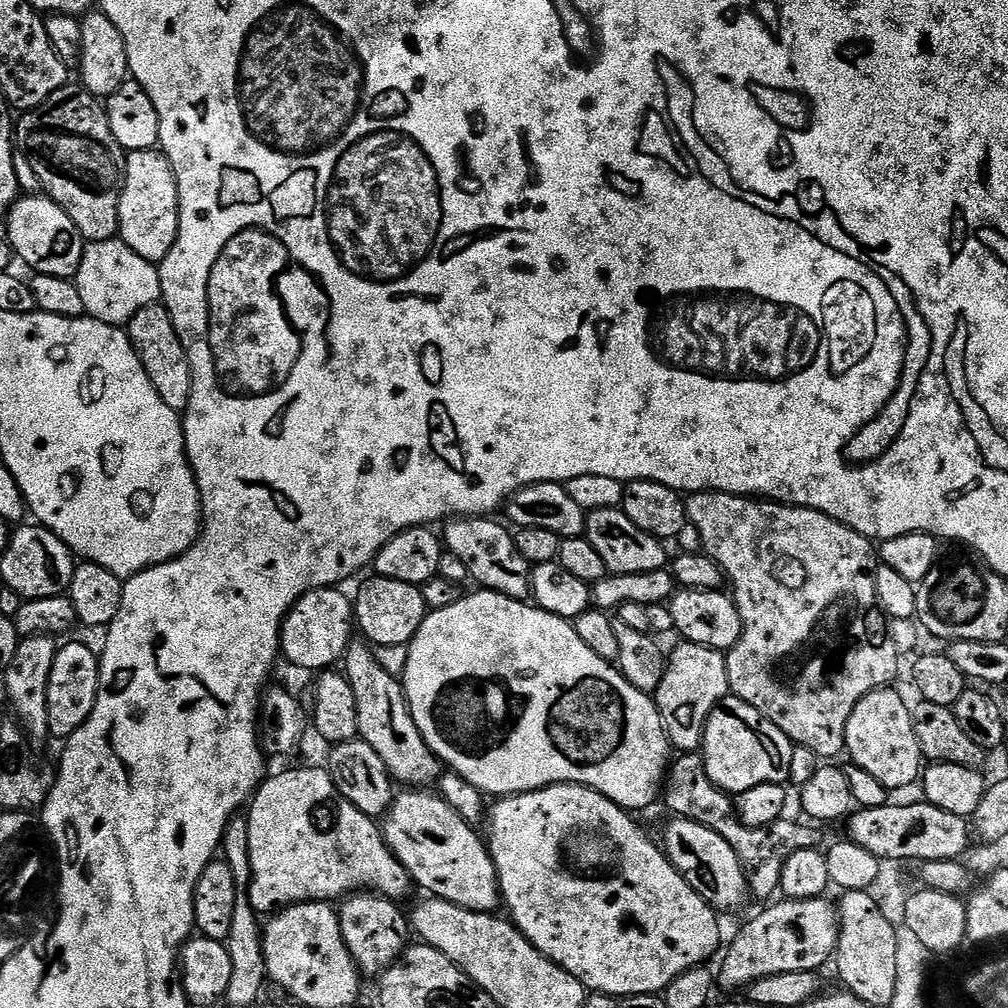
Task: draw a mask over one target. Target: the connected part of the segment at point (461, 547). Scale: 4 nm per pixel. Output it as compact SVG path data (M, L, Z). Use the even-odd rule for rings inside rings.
M488 516L452 518L443 525L442 540L447 551L453 552L466 564L469 577L477 580L481 589L500 592L515 600L527 601L532 594L532 570L522 554L518 554L515 535L507 532L498 521Z

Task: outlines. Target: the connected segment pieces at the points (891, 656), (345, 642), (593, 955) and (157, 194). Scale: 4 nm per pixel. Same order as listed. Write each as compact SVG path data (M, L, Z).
M693 492L687 497L688 523L698 528L701 540L704 543L703 551L711 556L724 570L724 575L736 587L734 599L740 609L740 617L744 623L742 634L738 642L727 653L728 661L728 687L731 695L737 696L742 702L754 706L786 738L790 738L793 745L814 750L818 758L836 756L845 751L846 722L850 722L850 714L854 714L854 706L866 694L876 688L887 688L892 679L900 672L901 649L897 648L896 641L892 639L889 621L880 611L876 602L876 565L878 552L873 541L853 528L848 528L842 522L830 518L813 508L797 508L794 504L781 504L767 498L753 498L751 496L735 496L729 492Z
M333 586L307 592L284 617L280 630L280 652L283 659L285 656L294 667L316 674L343 661L348 645L354 640L354 604L350 596L340 591L344 590Z
M552 784L548 788L539 788L536 792L522 792L518 796L505 796L497 799L491 805L492 825L486 832L488 851L492 854L492 861L496 864L496 874L500 878L500 894L503 903L508 904L512 911L511 923L526 939L538 949L548 960L552 960L562 970L566 970L574 978L578 978L589 993L602 996L623 998L634 994L663 993L664 989L674 982L686 970L701 967L708 959L719 953L720 924L716 921L717 909L707 904L686 882L683 874L668 861L668 857L661 845L656 844L644 833L642 825L636 821L637 817L626 808L619 808L610 798L600 792L587 788L581 784Z
M159 150L129 152L124 171L124 189L118 206L120 215L119 239L124 241L134 254L159 265L170 254L180 225L180 199L174 170Z

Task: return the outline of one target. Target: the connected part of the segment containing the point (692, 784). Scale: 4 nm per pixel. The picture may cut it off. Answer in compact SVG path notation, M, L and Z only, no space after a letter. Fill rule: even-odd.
M699 751L685 752L677 755L671 761L667 777L662 785L662 804L672 811L676 818L693 820L712 828L720 836L726 836L732 843L732 848L739 854L744 866L744 874L748 877L748 887L751 895L768 902L772 895L780 892L782 866L786 866L786 858L803 848L815 848L821 842L816 832L807 828L809 825L795 824L789 818L781 818L767 828L751 829L740 823L734 800L729 793L723 792L708 776L704 765L704 757Z

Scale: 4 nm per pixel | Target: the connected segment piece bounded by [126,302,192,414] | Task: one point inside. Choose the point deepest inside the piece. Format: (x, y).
(151, 331)

